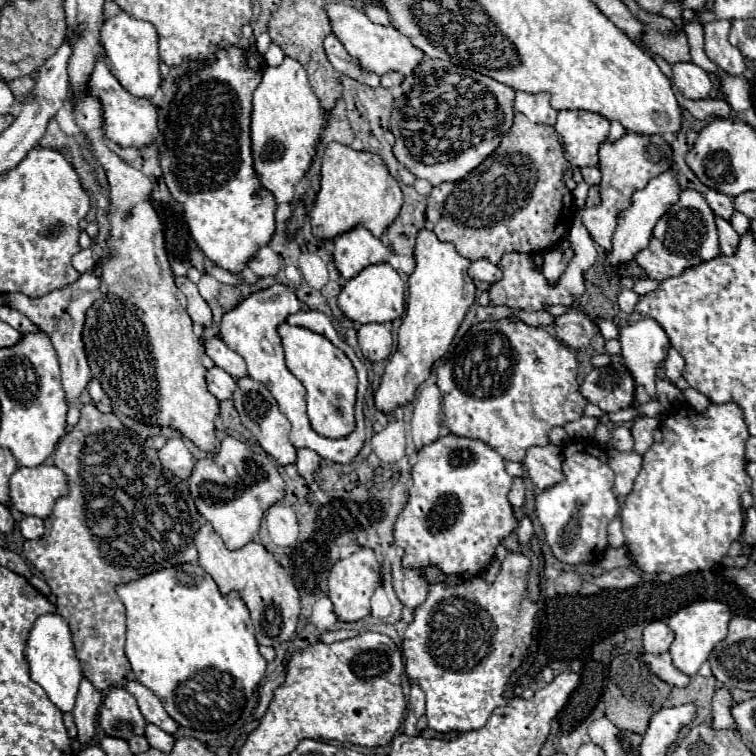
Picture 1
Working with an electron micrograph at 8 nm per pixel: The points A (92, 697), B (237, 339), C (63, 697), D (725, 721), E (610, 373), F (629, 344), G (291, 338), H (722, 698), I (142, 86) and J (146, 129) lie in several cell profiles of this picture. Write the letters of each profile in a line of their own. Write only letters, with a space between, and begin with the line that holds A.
A
B
C
D H
E
F
G
I
J

